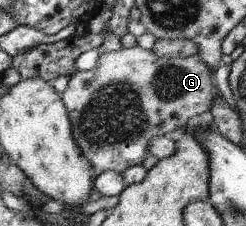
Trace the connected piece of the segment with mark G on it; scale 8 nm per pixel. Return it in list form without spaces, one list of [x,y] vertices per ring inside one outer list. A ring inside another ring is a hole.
[[[139,45],[105,52],[99,56],[97,65],[92,69],[75,71],[60,95],[71,120],[71,134],[83,156],[91,162],[93,179],[105,171],[124,173],[131,166],[141,165],[150,153],[148,145],[153,138],[163,137],[179,126],[186,126],[191,116],[210,110],[211,104],[220,94],[213,84],[213,75],[197,55],[161,58]]]

